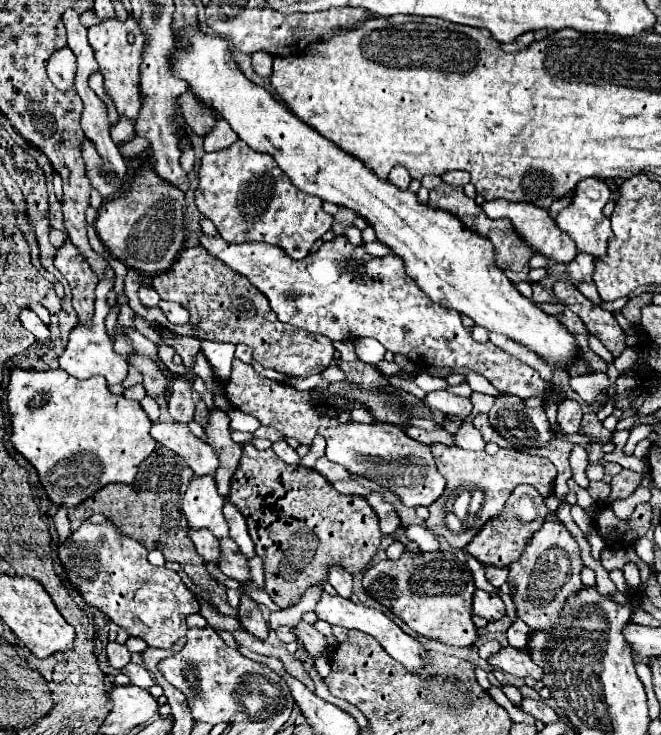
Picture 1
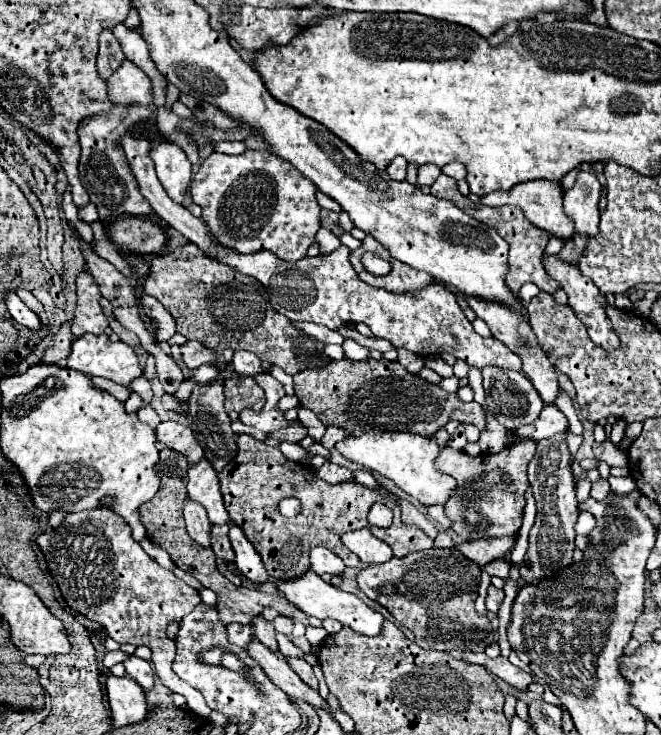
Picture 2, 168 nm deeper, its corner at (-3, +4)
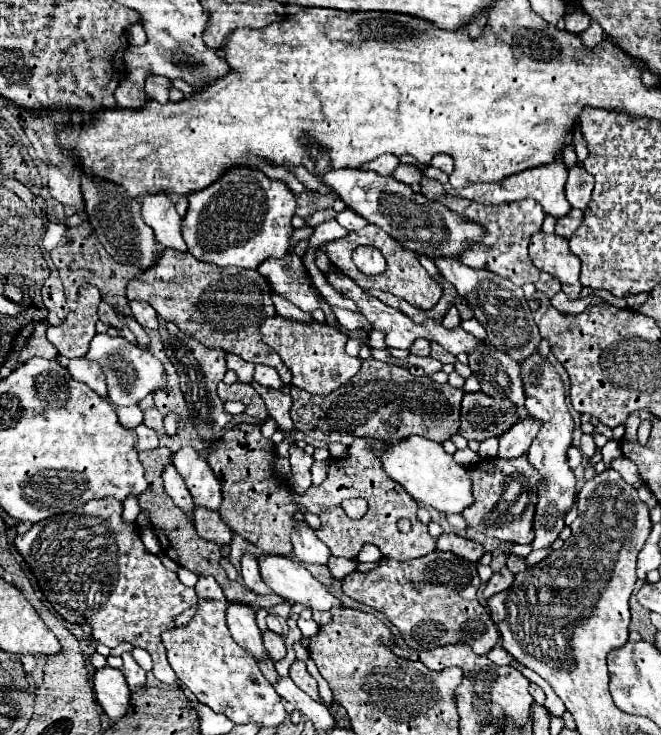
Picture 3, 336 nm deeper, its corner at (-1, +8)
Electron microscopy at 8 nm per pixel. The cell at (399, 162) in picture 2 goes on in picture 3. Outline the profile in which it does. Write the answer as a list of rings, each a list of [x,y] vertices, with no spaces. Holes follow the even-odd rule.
[[[381,155],[381,157],[369,161],[365,167],[361,165],[359,169],[363,169],[363,171],[375,171],[379,175],[391,175],[397,165],[399,165],[399,159],[395,155]]]

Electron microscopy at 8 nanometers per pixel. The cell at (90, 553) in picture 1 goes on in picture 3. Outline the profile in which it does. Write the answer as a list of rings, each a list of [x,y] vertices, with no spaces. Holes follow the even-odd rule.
[[[93,499],[69,513],[39,521],[27,533],[17,535],[13,545],[23,555],[25,563],[37,579],[39,589],[55,613],[59,613],[69,623],[87,625],[93,639],[101,645],[113,649],[121,641],[127,641],[133,647],[145,649],[153,659],[153,675],[167,685],[179,683],[175,671],[169,667],[161,633],[175,627],[175,617],[179,613],[197,605],[197,593],[195,589],[185,587],[173,571],[165,569],[157,555],[145,551],[137,525],[123,519],[123,505],[117,503],[117,499]]]

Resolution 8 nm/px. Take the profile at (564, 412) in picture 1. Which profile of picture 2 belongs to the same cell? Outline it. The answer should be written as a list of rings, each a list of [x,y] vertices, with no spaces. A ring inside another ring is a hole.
[[[549,405],[543,409],[543,413],[539,415],[539,419],[531,425],[523,425],[519,431],[515,431],[519,437],[531,437],[535,441],[541,439],[549,439],[557,433],[565,433],[569,429],[567,417],[563,415],[563,411],[557,405]]]

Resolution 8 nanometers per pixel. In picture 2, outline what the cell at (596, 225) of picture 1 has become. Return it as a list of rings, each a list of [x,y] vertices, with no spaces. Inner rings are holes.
[[[579,171],[573,189],[563,197],[565,215],[573,221],[575,233],[597,237],[599,235],[599,195],[601,183],[595,173]]]

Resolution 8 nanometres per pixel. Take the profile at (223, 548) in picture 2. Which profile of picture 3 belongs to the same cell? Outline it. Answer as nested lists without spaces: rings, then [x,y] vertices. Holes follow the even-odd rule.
[[[195,505],[193,521],[195,521],[197,533],[203,539],[215,541],[217,545],[229,545],[231,543],[231,529],[225,525],[225,521],[221,519],[221,515],[217,511]]]

